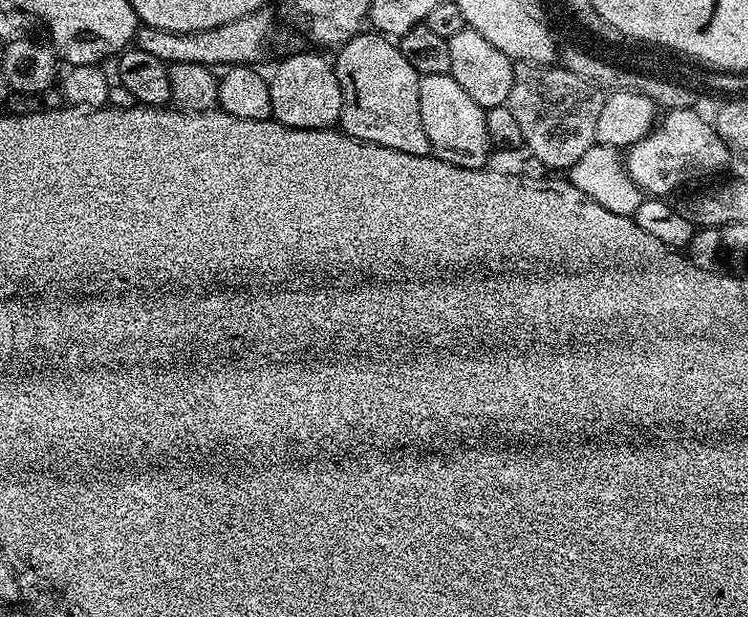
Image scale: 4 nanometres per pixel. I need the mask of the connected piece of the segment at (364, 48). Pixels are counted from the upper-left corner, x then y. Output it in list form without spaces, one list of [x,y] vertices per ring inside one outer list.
[[[364,30],[359,36],[353,36],[351,40],[339,45],[337,52],[340,53],[334,56],[334,67],[342,90],[342,110],[338,121],[342,131],[356,140],[365,140],[378,146],[402,150],[406,154],[432,155],[430,138],[426,138],[426,130],[422,130],[422,114],[418,110],[420,75],[400,53],[399,47],[383,34]]]

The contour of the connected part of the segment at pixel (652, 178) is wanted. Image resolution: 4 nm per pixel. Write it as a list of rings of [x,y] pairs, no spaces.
[[[695,107],[667,109],[659,117],[656,127],[627,149],[628,177],[649,197],[671,197],[675,188],[691,180],[700,180],[727,166],[730,159],[727,145],[716,132],[713,121],[703,120],[696,111]]]

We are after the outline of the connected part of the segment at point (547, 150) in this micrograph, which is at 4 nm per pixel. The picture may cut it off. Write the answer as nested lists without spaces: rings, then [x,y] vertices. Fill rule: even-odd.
[[[516,62],[513,63],[512,69],[514,70],[514,86],[510,86],[510,98],[507,105],[522,130],[523,147],[529,148],[533,158],[548,168],[561,168],[561,170],[572,168],[574,162],[578,162],[578,158],[582,158],[582,154],[586,154],[586,150],[590,150],[596,143],[598,114],[602,114],[605,89],[578,78],[578,74],[570,74],[570,70],[566,70],[563,66]]]

